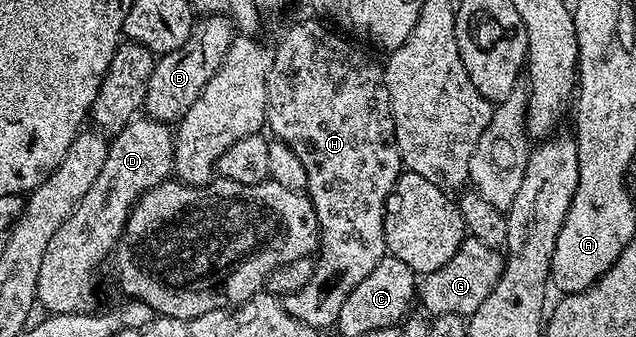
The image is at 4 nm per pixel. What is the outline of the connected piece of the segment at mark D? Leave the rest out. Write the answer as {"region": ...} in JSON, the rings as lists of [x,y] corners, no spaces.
{"region":[[[147,118],[130,121],[121,132],[111,137],[106,163],[102,165],[94,186],[86,190],[86,198],[82,198],[70,218],[54,230],[54,238],[50,238],[46,245],[36,291],[39,307],[44,307],[45,313],[53,316],[75,312],[88,314],[97,307],[96,275],[111,257],[128,216],[142,194],[173,175],[175,145],[174,132],[169,125]]]}

